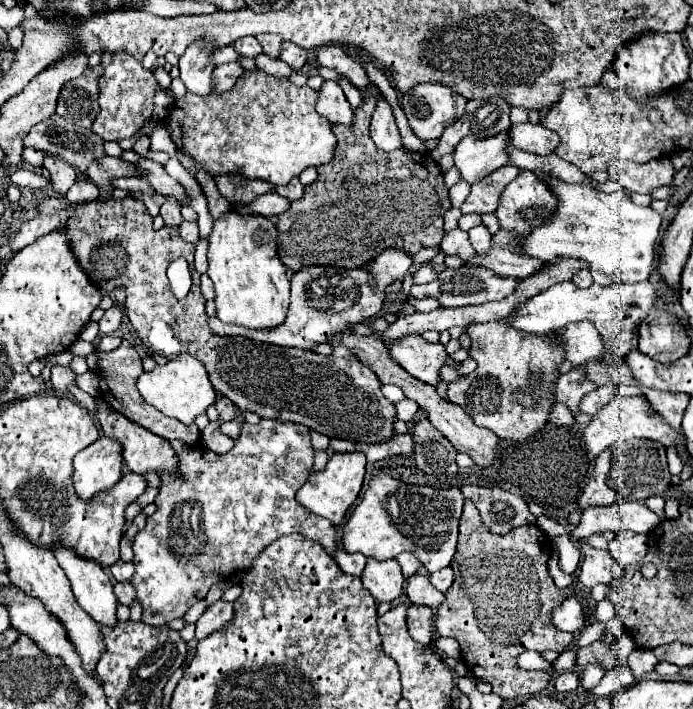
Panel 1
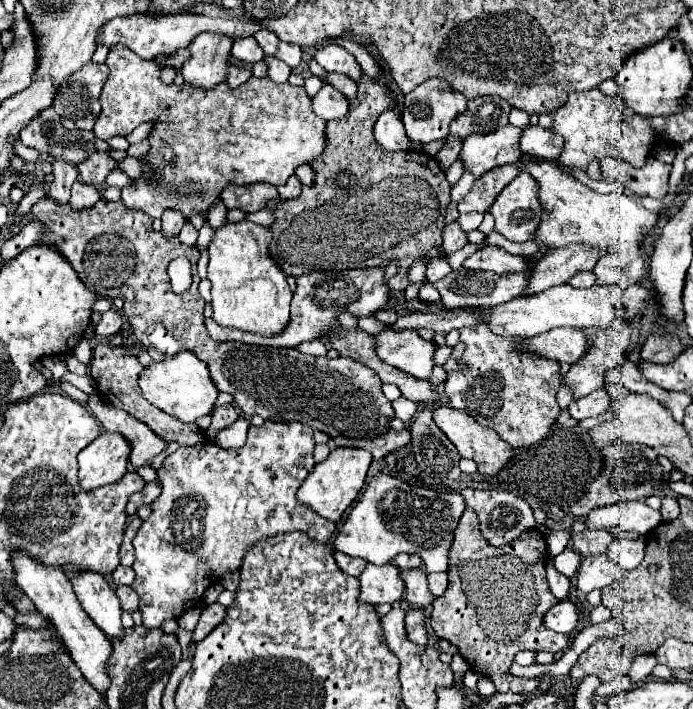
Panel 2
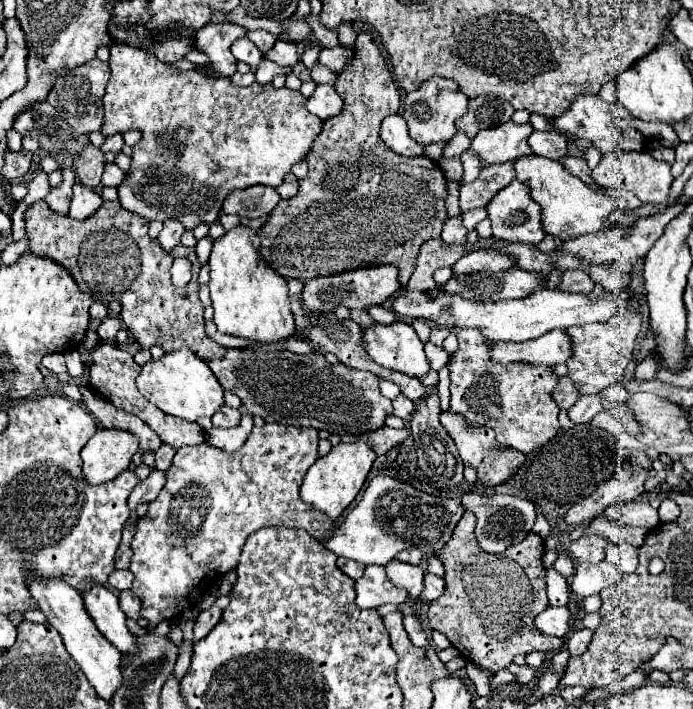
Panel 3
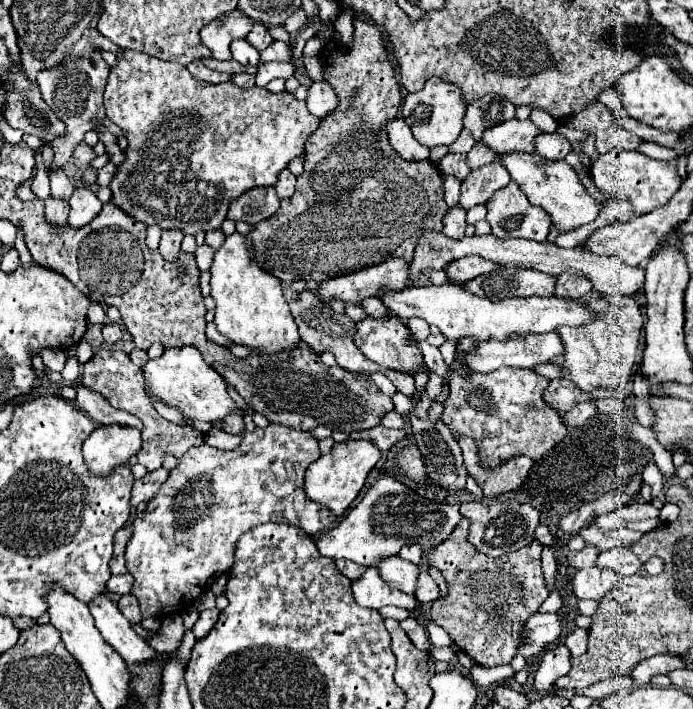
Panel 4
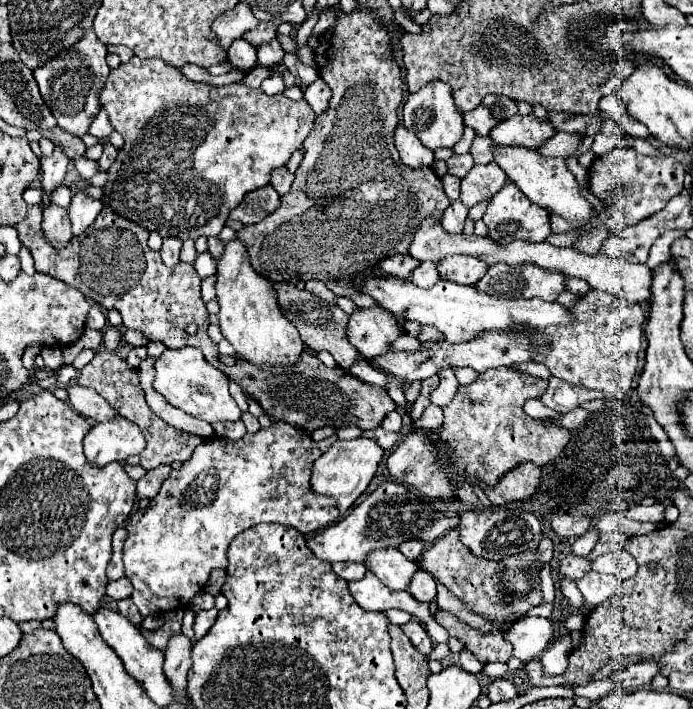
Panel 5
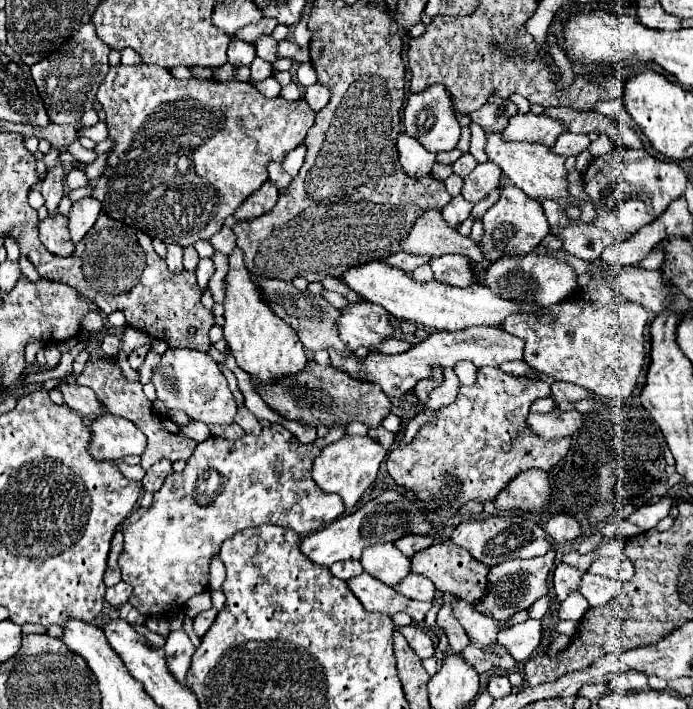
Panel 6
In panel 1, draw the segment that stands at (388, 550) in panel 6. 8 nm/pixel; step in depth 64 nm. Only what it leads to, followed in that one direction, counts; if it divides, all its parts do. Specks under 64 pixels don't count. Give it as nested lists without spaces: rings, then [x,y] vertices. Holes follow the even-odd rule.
[[[414,574],[410,578],[406,578],[406,594],[410,598],[412,604],[418,606],[428,606],[428,608],[436,608],[436,604],[440,604],[440,600],[444,600],[444,594],[436,592],[428,580],[428,576],[422,574]]]

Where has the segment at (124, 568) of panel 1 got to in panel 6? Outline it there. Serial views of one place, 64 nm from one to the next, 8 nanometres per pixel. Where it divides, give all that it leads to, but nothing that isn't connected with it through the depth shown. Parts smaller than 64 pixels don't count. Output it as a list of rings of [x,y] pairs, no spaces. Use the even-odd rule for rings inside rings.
[[[120,582],[120,584],[116,584],[116,586],[112,586],[112,588],[108,588],[108,590],[106,590],[104,600],[106,600],[108,604],[112,604],[112,606],[118,606],[118,608],[120,608],[124,602],[128,602],[130,592],[132,592],[132,586],[130,586],[130,584],[126,584],[126,582]]]

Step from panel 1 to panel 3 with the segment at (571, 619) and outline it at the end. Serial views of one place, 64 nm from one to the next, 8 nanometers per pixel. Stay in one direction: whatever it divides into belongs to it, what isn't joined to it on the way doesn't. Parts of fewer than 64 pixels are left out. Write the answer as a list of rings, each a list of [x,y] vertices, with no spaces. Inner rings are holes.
[[[562,606],[562,608],[546,608],[544,612],[540,612],[534,618],[534,626],[536,626],[538,632],[542,632],[546,636],[562,638],[570,630],[568,620],[570,620],[570,610],[566,606]]]

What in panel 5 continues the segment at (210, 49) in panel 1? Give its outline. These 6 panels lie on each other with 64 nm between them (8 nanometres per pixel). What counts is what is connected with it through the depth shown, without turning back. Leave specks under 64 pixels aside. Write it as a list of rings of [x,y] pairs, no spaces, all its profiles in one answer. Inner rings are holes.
[[[238,2],[232,10],[226,10],[212,22],[212,32],[218,34],[220,46],[226,50],[236,38],[242,38],[242,34],[258,22],[260,20],[252,14],[250,6],[246,2]]]

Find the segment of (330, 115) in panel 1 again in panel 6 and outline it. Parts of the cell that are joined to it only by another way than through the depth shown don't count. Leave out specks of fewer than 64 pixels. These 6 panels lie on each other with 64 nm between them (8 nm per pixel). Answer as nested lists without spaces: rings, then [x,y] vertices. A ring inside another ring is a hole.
[[[312,84],[312,86],[308,86],[306,92],[304,92],[304,100],[308,102],[308,106],[310,106],[314,112],[322,110],[322,108],[328,104],[328,98],[330,98],[330,92],[328,92],[328,88],[322,86],[322,84]]]

